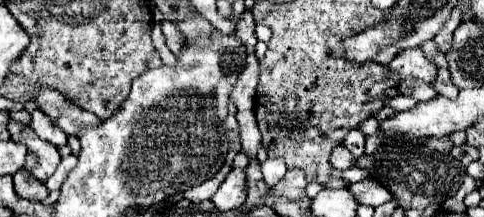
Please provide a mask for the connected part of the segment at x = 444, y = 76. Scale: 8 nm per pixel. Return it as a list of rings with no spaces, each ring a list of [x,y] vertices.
[[[438,69],[438,77],[436,77],[436,83],[434,83],[434,89],[448,97],[448,99],[456,99],[458,97],[458,87],[454,87],[454,83],[450,81],[450,73],[448,69]]]

